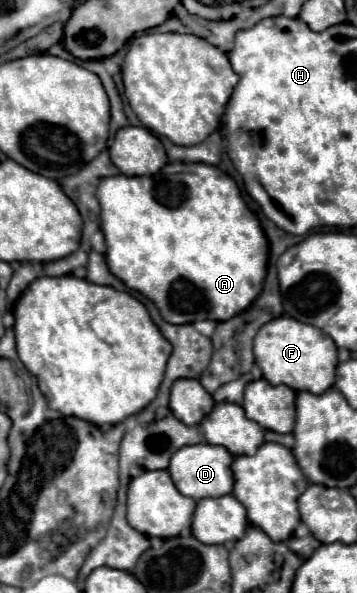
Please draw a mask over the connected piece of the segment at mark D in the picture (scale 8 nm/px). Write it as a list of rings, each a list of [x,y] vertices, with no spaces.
[[[194,444],[180,448],[172,458],[168,472],[176,484],[176,488],[194,500],[200,498],[220,498],[232,492],[232,470],[228,466],[232,464],[232,454],[224,450],[224,446],[212,446],[212,444]]]

